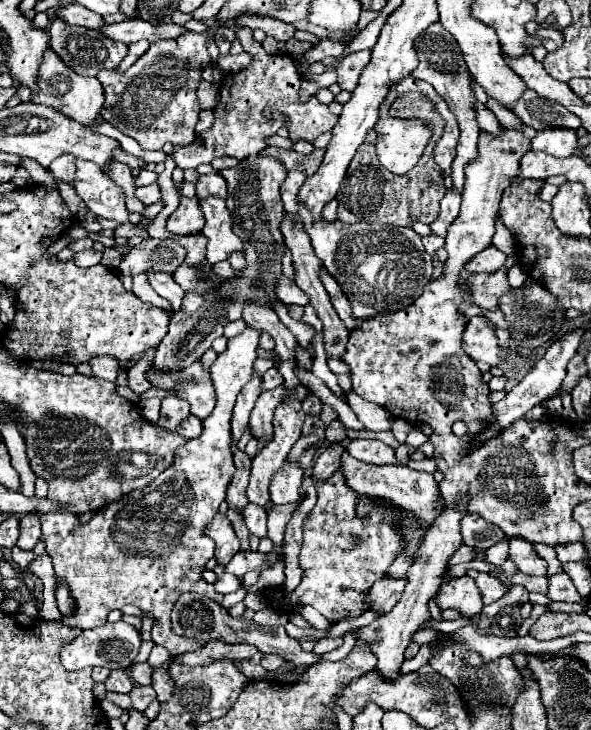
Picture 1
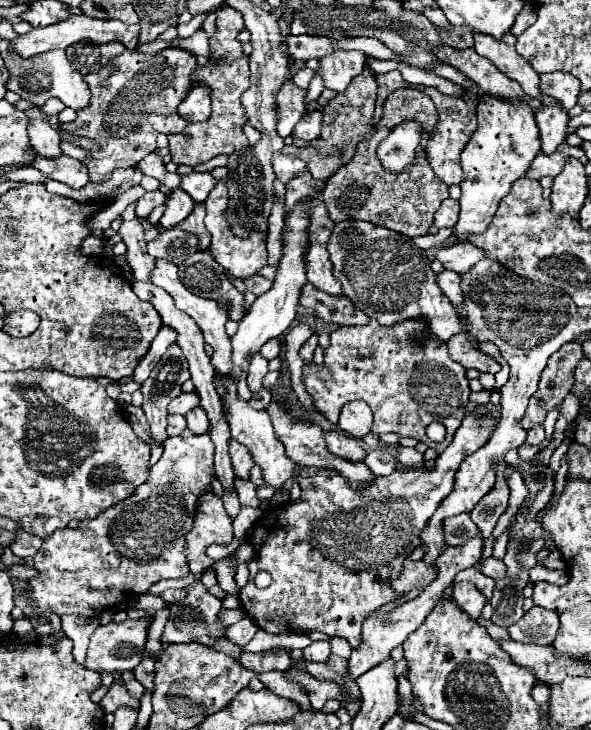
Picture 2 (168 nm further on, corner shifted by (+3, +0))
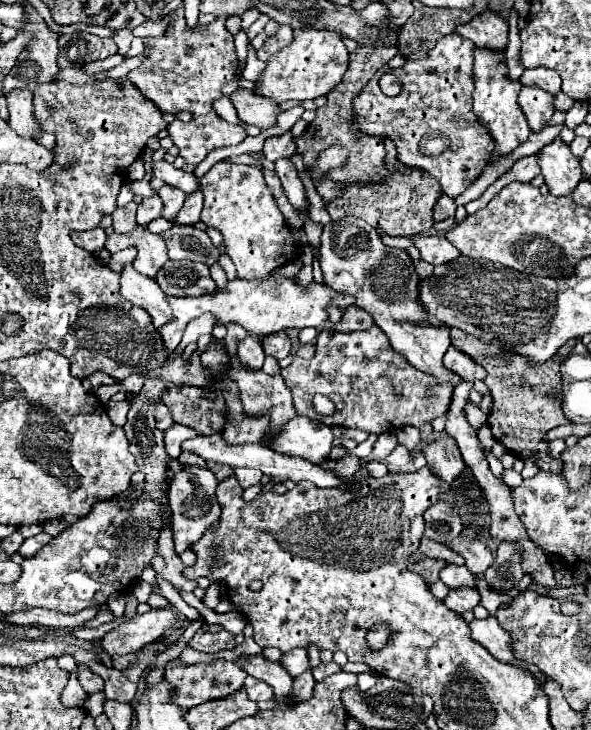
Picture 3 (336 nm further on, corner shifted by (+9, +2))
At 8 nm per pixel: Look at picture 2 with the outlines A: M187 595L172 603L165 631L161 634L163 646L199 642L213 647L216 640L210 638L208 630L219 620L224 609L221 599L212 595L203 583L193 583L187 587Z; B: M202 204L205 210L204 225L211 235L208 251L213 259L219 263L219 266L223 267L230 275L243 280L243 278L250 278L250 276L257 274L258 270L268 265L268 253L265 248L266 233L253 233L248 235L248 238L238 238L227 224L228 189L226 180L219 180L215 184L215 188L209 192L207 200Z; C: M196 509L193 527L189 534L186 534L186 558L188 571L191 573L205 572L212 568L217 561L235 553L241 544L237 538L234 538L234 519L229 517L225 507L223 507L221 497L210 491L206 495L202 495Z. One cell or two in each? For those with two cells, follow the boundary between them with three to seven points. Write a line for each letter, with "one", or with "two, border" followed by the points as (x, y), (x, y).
A: one
B: one
C: two, border (233, 537), (228, 544), (214, 542), (204, 551), (216, 561)

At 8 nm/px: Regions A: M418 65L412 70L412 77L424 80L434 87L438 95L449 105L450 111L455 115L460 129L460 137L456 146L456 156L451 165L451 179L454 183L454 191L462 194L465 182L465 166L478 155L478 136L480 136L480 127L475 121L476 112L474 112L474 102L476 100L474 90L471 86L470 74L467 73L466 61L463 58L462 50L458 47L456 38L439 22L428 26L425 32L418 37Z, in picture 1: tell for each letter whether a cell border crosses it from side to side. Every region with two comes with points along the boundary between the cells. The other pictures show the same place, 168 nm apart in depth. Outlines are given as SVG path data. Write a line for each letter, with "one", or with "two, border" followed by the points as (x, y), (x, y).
A: one

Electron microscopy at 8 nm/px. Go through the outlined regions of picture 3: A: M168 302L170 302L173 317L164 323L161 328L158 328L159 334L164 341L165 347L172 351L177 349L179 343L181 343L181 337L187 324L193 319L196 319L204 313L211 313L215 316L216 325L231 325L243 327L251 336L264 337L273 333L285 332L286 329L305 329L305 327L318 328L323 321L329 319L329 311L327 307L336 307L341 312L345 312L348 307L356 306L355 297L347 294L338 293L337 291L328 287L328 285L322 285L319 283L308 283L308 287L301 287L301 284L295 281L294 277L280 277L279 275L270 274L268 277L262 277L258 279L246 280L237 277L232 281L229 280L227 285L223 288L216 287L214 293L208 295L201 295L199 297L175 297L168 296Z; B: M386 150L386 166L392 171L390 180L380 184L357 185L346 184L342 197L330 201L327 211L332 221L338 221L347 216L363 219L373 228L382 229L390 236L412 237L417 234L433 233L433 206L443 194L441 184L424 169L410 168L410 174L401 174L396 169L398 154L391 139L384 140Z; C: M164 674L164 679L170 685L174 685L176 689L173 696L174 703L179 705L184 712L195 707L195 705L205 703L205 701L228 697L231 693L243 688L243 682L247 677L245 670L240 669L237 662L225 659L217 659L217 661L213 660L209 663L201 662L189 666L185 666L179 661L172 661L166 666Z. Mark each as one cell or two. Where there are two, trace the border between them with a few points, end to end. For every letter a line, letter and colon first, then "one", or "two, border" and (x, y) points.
A: one
B: one
C: one

